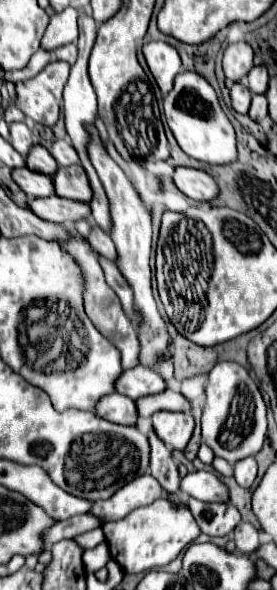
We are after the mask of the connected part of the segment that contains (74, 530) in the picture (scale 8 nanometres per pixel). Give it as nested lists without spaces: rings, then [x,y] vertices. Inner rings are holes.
[[[89,513],[75,515],[75,517],[65,519],[65,521],[57,521],[55,525],[51,525],[49,529],[43,531],[43,535],[41,535],[43,549],[51,549],[51,545],[61,541],[61,539],[71,539],[71,537],[77,537],[77,535],[87,533],[91,529],[97,529],[97,527],[101,527],[99,519],[95,519]]]

